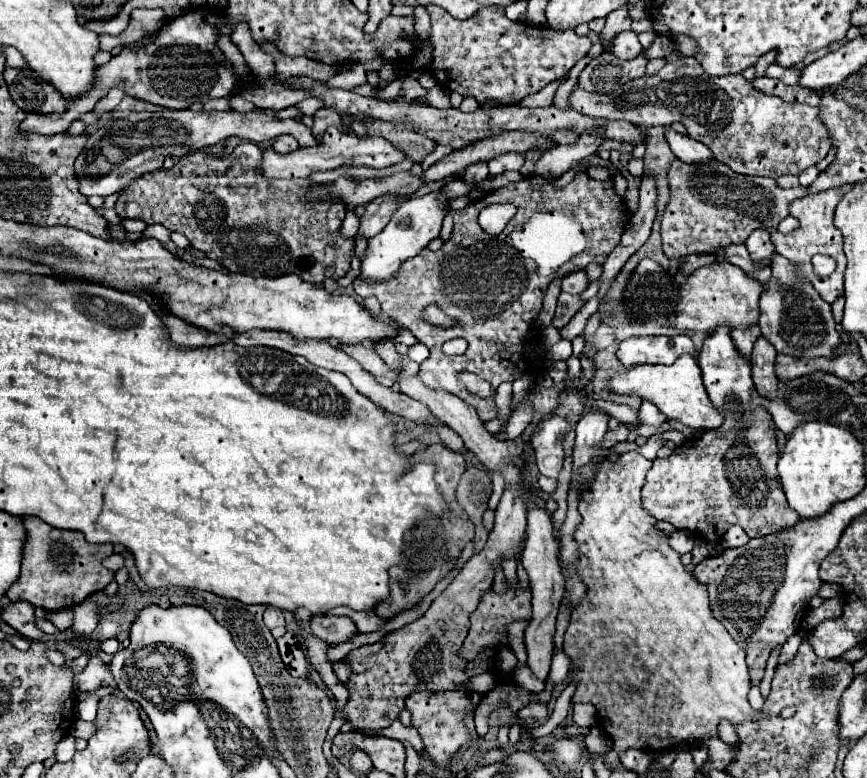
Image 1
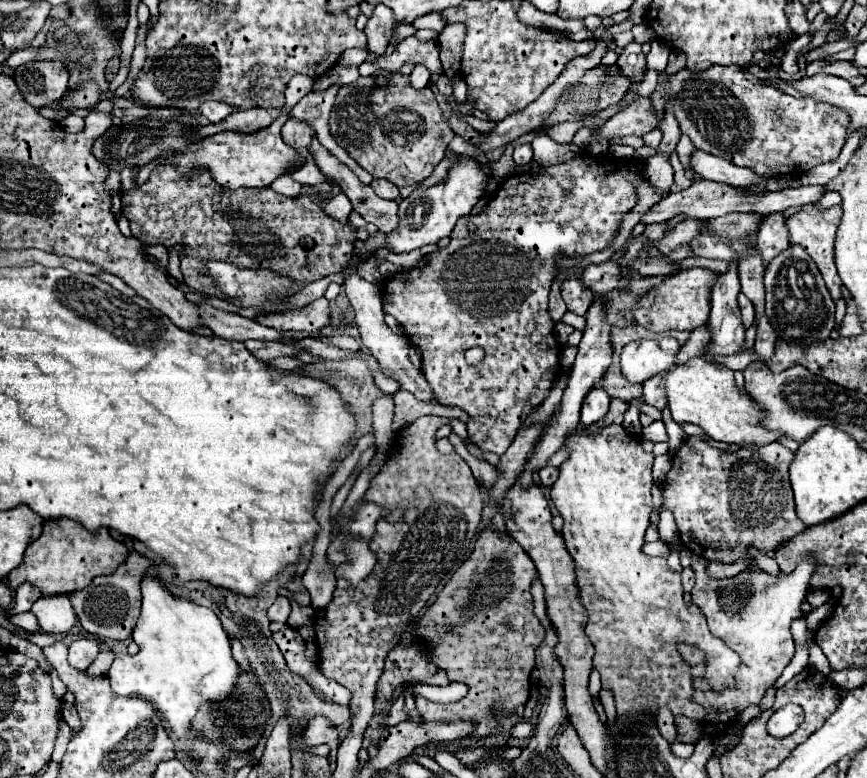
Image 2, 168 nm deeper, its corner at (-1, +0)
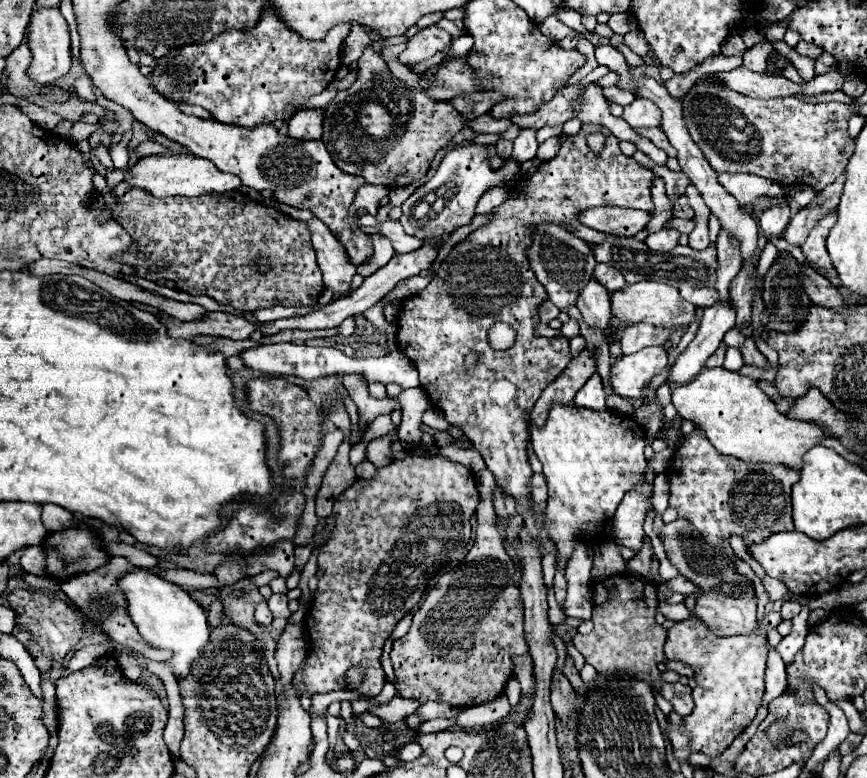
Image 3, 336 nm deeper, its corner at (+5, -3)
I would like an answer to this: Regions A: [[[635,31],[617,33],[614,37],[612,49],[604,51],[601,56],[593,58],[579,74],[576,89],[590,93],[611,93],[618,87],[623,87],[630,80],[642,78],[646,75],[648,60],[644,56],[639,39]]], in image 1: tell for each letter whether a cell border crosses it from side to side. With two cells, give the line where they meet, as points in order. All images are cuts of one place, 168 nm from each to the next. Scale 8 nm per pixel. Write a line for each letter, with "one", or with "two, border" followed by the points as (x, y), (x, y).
A: two, border (612, 50), (615, 55), (623, 60), (632, 59), (639, 53), (642, 53)

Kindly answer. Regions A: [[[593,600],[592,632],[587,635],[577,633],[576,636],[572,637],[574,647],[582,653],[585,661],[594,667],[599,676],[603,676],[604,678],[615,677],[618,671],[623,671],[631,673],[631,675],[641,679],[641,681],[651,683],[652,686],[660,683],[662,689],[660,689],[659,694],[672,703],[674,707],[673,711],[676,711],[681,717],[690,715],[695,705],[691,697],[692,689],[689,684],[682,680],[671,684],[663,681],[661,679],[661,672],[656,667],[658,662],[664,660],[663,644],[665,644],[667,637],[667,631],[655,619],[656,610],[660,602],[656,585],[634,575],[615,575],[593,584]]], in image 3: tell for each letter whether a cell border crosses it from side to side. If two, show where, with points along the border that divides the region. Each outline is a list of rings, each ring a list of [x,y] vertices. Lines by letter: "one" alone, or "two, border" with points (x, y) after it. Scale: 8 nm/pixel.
A: one

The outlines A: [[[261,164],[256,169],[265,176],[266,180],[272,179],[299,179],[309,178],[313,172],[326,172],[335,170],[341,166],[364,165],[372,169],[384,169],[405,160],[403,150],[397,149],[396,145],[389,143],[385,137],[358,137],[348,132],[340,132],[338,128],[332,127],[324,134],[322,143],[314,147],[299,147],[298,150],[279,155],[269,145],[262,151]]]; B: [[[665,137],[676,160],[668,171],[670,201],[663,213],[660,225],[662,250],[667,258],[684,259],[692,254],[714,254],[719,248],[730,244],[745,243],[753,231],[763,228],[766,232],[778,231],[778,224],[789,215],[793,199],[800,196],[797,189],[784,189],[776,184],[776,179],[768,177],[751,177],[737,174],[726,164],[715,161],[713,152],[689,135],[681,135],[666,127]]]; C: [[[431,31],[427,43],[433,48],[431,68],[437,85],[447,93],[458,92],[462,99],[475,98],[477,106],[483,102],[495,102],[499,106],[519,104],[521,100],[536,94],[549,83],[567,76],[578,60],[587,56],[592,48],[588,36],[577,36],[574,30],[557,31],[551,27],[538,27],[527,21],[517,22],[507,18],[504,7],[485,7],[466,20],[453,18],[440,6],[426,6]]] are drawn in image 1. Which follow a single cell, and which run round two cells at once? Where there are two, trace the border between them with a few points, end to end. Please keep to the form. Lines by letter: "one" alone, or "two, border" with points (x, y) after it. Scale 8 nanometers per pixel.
A: one
B: two, border (676, 159), (691, 164), (715, 161)
C: one

